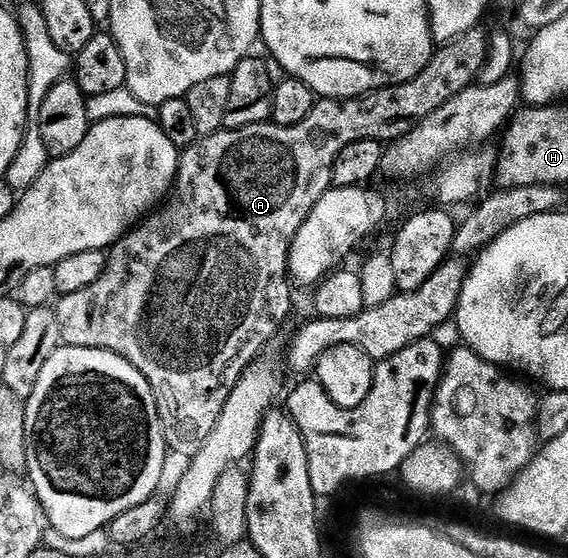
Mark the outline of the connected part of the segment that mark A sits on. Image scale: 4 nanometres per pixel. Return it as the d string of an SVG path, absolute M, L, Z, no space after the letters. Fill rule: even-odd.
M483 28L465 32L459 38L440 45L432 53L426 68L413 80L399 82L395 86L386 86L380 90L372 90L362 98L350 100L324 98L316 101L313 112L309 112L309 116L305 120L301 120L301 124L276 126L274 122L268 120L246 126L240 130L224 128L218 130L216 134L209 134L195 140L199 142L193 143L188 150L182 151L179 159L179 177L175 179L173 193L162 203L161 209L163 211L160 214L152 213L150 216L144 217L138 225L128 230L124 237L110 247L107 254L107 265L104 266L103 274L96 282L72 294L62 295L58 299L59 327L63 329L63 342L66 345L113 352L117 356L129 360L133 364L133 368L137 368L141 372L141 376L145 376L145 380L151 384L167 448L174 457L176 454L179 458L190 460L197 456L197 452L201 452L205 440L209 440L209 432L213 432L213 428L217 428L221 408L225 408L225 400L229 400L231 389L237 385L239 377L258 359L255 357L262 352L263 345L274 340L275 333L282 328L283 321L290 316L293 287L287 278L289 248L293 244L301 224L305 224L309 212L313 212L317 200L321 200L321 196L325 196L325 192L332 189L331 177L333 176L333 168L337 164L337 156L341 156L341 152L345 152L345 148L349 148L349 144L357 144L361 140L390 144L396 142L398 138L404 138L414 126L418 126L433 112L437 112L437 108L441 108L441 104L449 104L449 100L453 100L453 96L465 92L465 88L476 85L479 74L486 64L488 39L489 34L483 31ZM119 310L135 310L135 318L131 318L131 322L135 322L135 326L127 326L127 330L115 330L115 326L119 326Z

